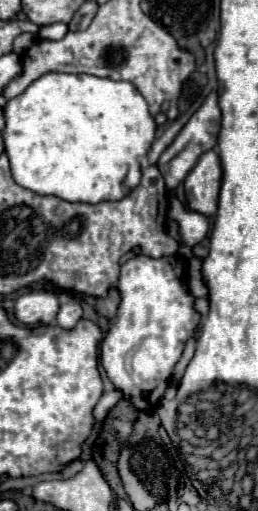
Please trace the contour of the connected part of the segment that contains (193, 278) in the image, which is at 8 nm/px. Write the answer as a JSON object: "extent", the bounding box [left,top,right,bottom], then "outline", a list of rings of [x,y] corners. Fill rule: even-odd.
{"extent":[187,257,208,298],"outline":[[[192,257],[189,262],[189,274],[187,279],[187,284],[190,293],[195,298],[204,297],[208,294],[207,287],[203,284],[201,278],[201,266],[202,260],[197,257]]]}

